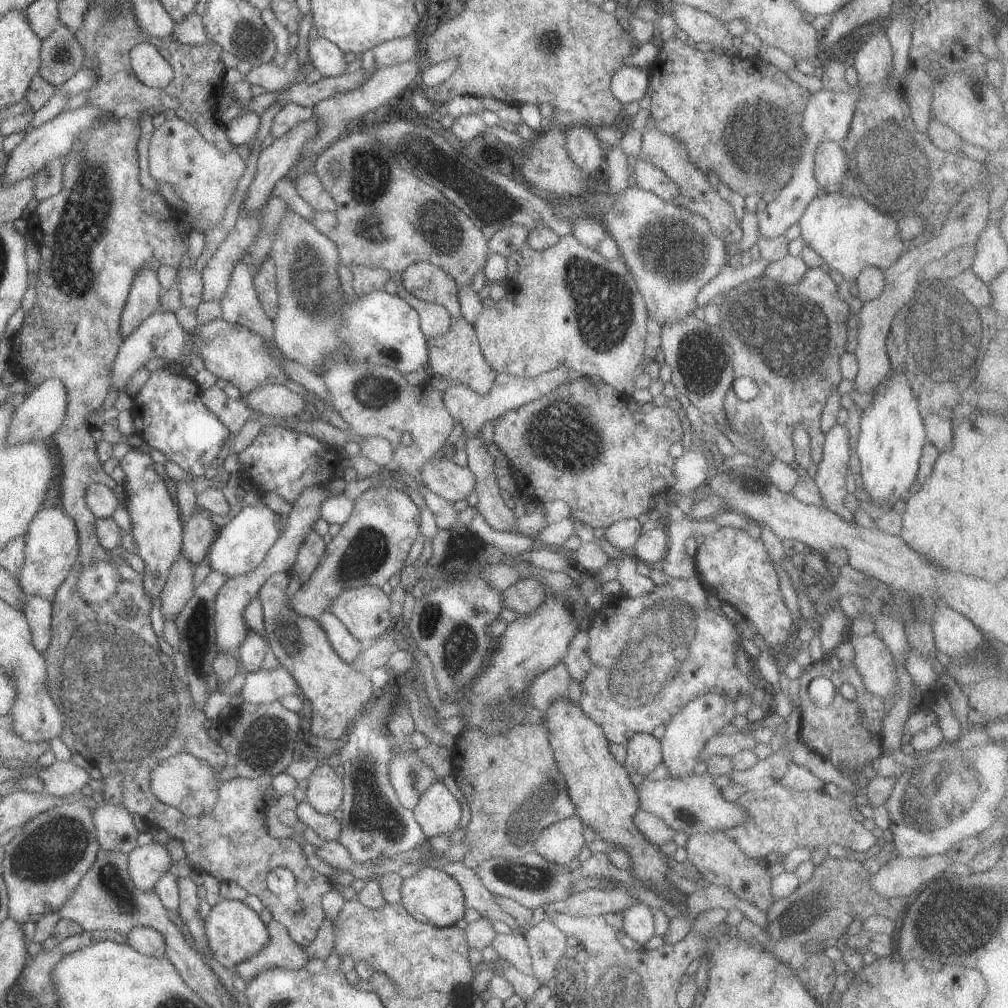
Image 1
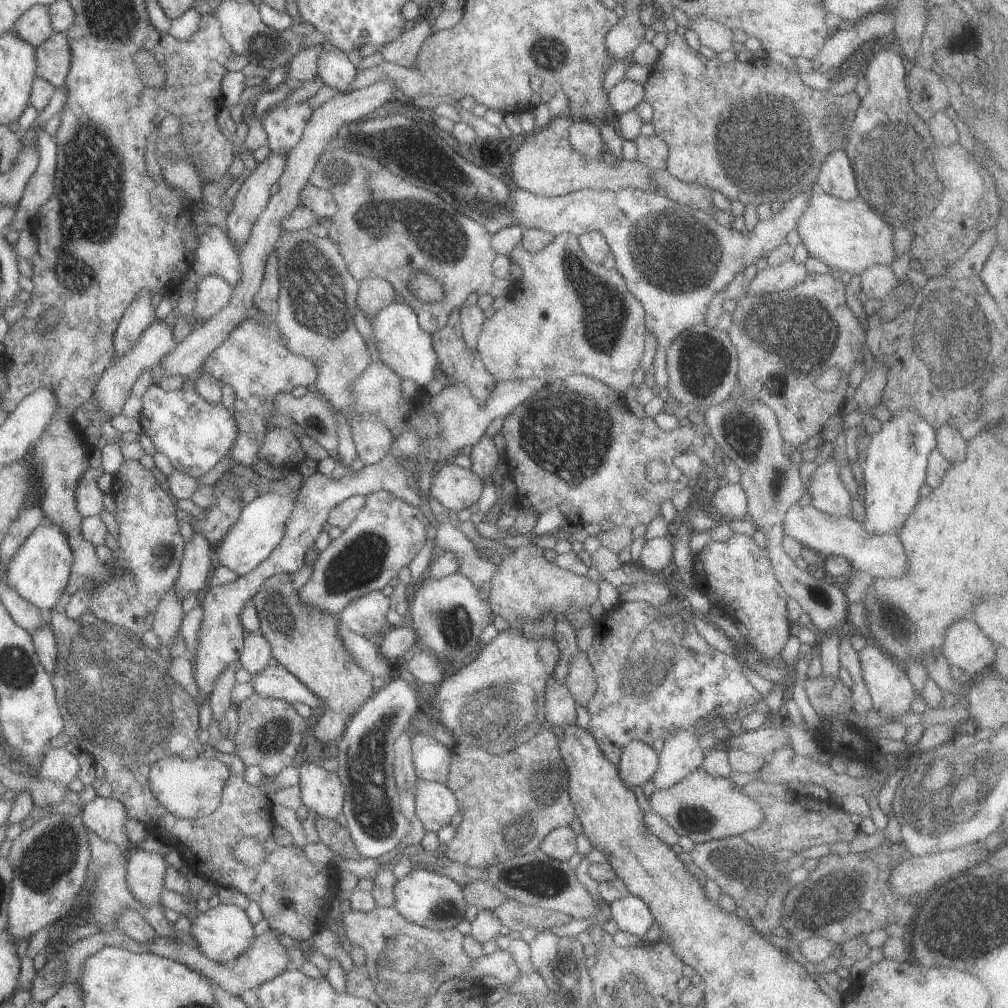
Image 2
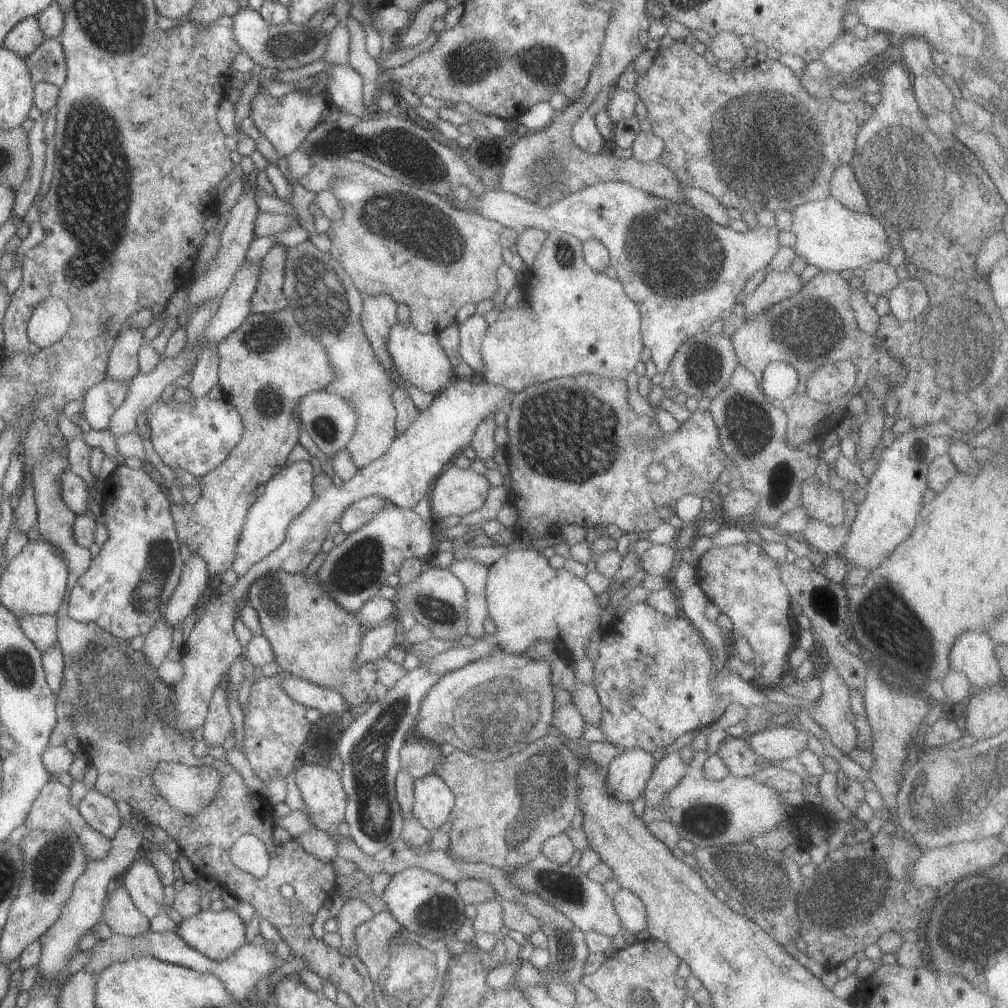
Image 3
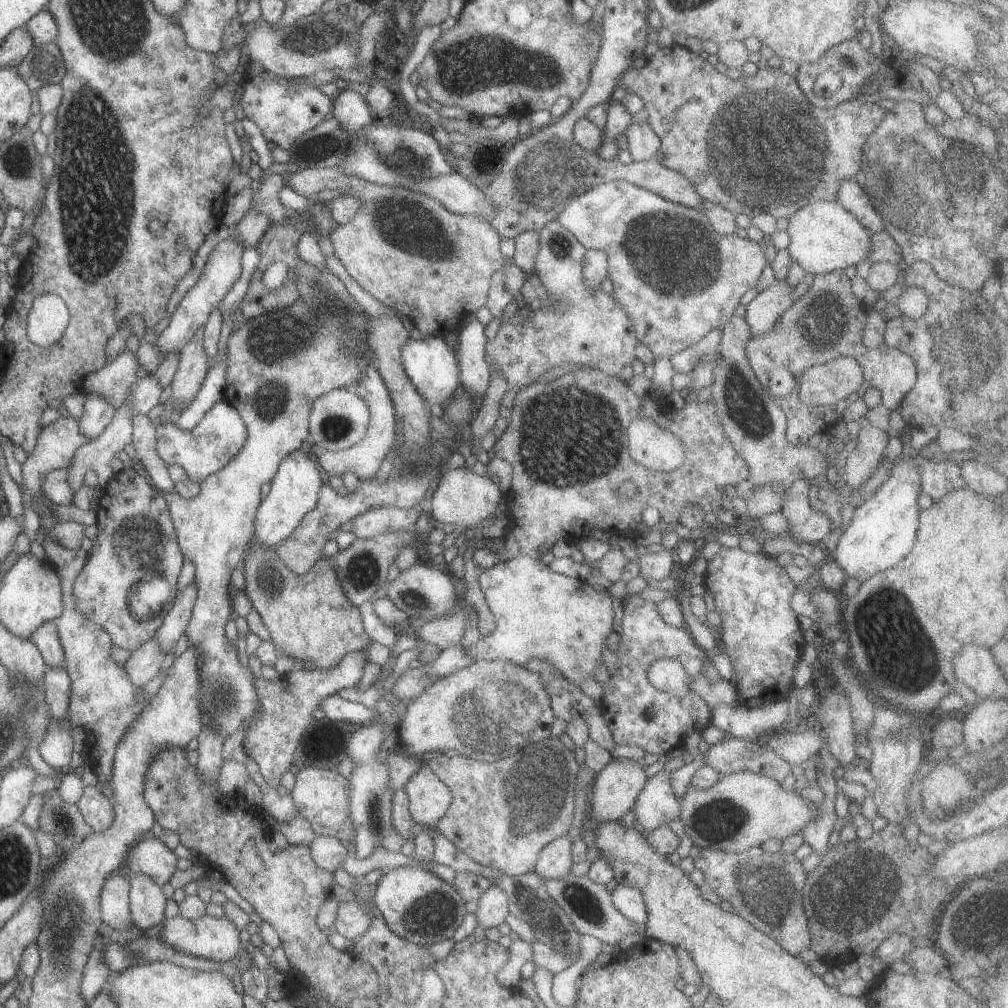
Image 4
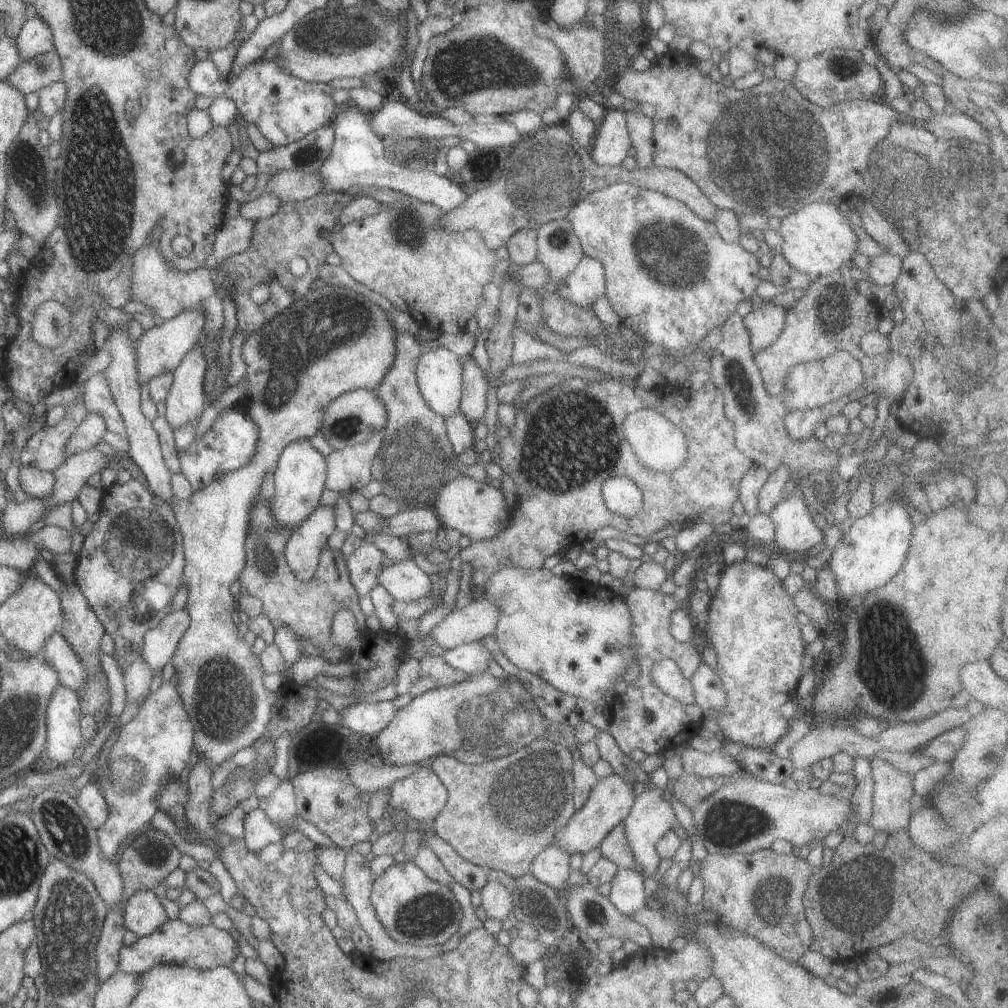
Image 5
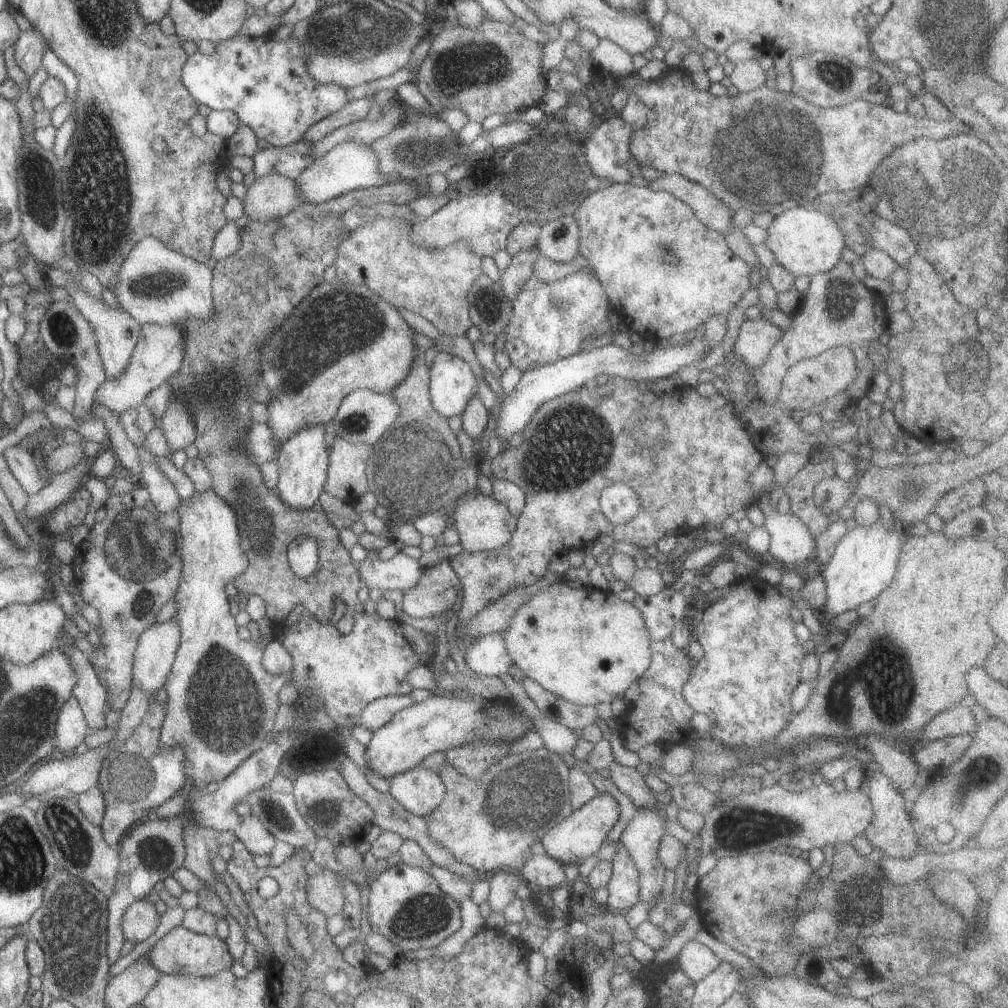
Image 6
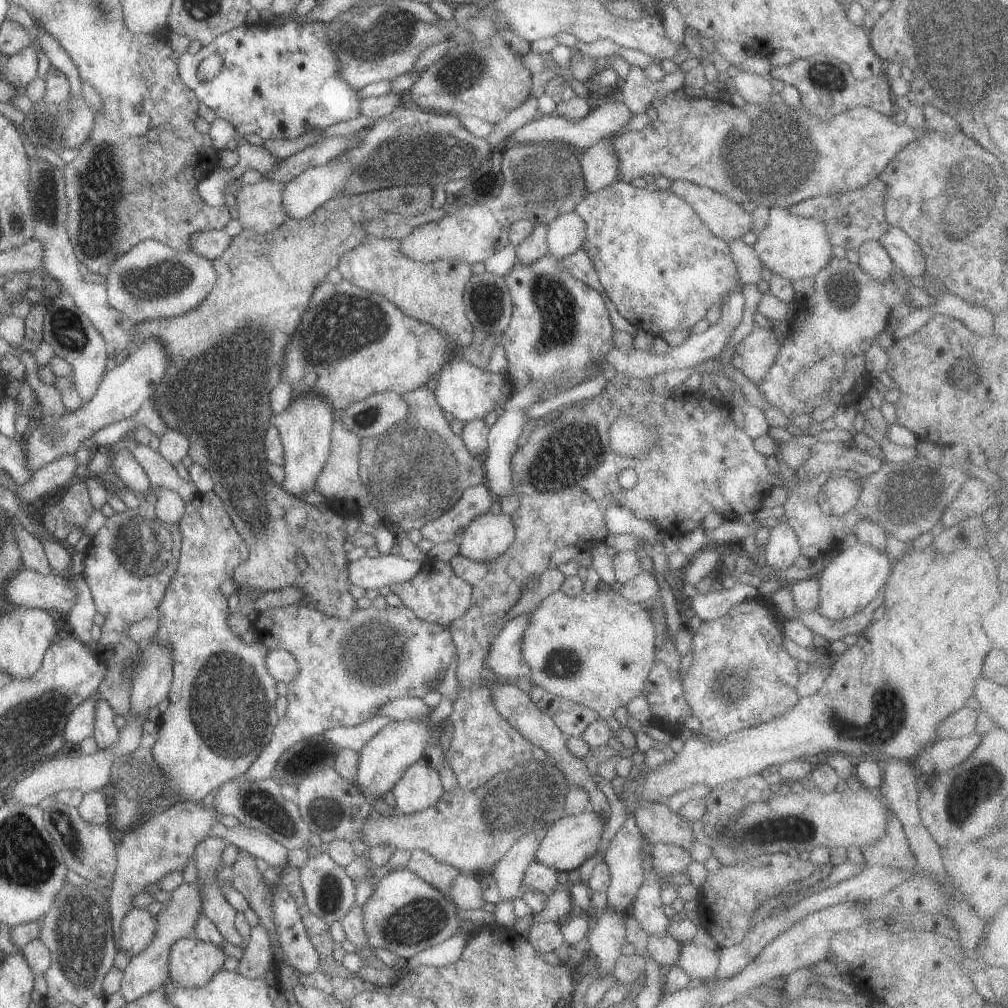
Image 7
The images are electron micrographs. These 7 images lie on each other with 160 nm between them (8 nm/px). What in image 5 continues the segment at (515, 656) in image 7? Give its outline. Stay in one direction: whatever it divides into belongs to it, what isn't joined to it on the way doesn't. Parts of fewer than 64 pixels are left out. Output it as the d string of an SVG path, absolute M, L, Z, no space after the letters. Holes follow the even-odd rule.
M481 640L444 649L442 661L451 668L472 675L487 670L492 658Z

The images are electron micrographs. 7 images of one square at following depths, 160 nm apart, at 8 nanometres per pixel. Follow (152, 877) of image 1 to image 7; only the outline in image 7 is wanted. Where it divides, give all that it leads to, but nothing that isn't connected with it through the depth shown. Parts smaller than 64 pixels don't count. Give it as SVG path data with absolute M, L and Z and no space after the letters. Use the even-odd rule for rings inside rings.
M131 907L121 919L117 950L138 955L153 938L156 922L146 909Z

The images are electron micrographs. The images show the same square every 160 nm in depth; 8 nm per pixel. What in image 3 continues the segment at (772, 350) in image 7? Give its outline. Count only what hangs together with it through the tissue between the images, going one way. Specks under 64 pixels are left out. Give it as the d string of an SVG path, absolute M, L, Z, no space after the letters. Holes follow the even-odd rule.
M790 270L768 271L763 274L764 278L761 283L741 302L745 319L751 319L771 305L797 294L802 285L799 277Z

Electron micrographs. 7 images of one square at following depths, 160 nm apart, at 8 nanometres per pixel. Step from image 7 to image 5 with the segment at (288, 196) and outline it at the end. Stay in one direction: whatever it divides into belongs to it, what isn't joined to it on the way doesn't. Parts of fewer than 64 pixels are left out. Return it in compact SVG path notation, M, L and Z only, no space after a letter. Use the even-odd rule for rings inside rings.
M347 103L338 106L329 124L332 125L334 137L327 158L322 160L322 165L316 170L323 191L347 191L353 186L359 186L364 191L390 188L400 192L404 198L432 204L443 212L459 206L465 200L466 195L457 178L436 175L430 167L410 168L394 163L386 155L382 139L369 130L368 116L355 105Z

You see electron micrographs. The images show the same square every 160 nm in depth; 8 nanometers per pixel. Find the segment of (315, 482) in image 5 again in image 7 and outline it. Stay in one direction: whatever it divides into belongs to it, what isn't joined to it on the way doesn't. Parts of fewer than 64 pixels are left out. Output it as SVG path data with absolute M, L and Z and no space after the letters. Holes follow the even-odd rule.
M307 393L293 397L283 412L271 416L269 422L278 432L283 451L284 475L280 487L286 493L300 498L304 492L314 490L316 476L328 458L333 412L331 405L321 395Z

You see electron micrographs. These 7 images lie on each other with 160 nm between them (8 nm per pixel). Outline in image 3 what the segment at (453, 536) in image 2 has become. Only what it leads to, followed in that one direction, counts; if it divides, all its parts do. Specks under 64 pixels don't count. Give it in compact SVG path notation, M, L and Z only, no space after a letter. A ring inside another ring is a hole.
M470 558L459 561L453 559L446 569L463 584L465 589L463 612L466 634L479 639L485 633L482 622L488 616L484 599L484 584L488 569Z

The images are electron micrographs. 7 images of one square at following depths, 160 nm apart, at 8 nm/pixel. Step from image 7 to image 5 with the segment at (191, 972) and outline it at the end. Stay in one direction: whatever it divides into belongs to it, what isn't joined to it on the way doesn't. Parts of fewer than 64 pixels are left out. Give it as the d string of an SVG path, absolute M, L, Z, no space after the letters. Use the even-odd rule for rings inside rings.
M178 918L167 919L150 935L138 937L136 942L129 946L122 945L118 952L116 970L139 975L161 963L185 965L190 969L212 969L230 966L237 954L238 944L229 932L217 929L212 924L194 927L181 922Z

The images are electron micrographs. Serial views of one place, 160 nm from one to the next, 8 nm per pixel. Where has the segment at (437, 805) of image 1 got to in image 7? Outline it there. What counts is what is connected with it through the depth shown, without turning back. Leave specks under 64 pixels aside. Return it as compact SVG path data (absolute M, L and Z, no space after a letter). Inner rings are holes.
M424 759L410 764L390 791L395 801L395 815L419 812L435 804L444 793L438 772Z

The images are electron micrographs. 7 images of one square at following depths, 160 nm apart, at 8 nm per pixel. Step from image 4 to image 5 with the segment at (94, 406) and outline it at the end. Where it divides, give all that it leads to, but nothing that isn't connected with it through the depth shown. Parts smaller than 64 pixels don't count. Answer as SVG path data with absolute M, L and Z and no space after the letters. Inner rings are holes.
M86 413L85 418L82 418L79 426L65 441L63 454L70 457L75 453L90 449L101 440L105 431L104 420L100 414Z

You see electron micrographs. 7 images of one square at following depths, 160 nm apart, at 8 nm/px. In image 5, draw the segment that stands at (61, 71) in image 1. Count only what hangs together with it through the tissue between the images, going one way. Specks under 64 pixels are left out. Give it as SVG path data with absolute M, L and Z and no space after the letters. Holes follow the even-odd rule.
M54 50L20 62L4 81L23 96L62 78L59 57Z

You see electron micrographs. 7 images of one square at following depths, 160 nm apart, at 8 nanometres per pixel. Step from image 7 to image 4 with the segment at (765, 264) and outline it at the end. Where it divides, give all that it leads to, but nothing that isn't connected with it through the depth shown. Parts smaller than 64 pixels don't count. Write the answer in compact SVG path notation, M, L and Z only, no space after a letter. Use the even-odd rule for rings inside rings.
M836 200L807 204L798 208L787 220L785 232L790 238L786 246L788 255L806 273L820 275L842 270L868 255L871 233Z

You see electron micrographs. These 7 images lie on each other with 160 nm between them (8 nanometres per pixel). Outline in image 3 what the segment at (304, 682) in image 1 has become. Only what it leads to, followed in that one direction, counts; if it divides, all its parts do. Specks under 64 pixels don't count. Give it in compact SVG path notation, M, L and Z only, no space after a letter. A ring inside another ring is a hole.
M283 571L265 574L248 586L244 603L253 607L258 614L262 635L272 648L273 661L279 670L338 692L354 712L361 709L372 697L372 686L377 680L375 665L373 662L368 662L358 669L354 666L354 656L359 650L364 628L354 614L341 608L323 590L315 580L315 576L308 577L301 573L289 574Z

